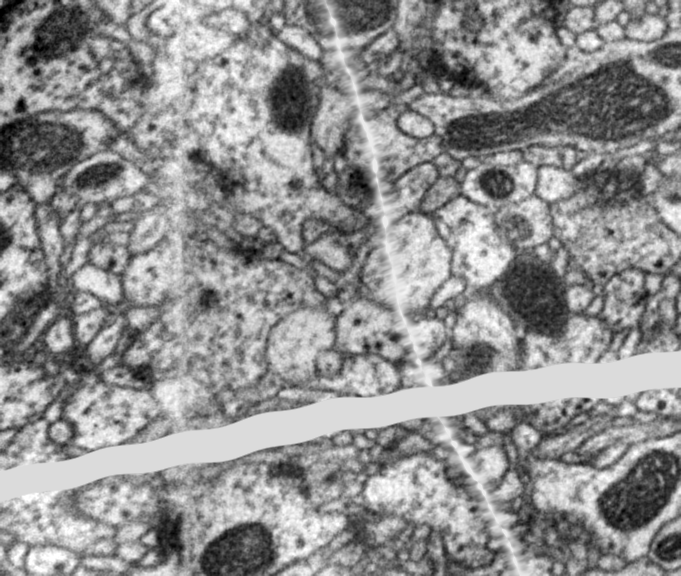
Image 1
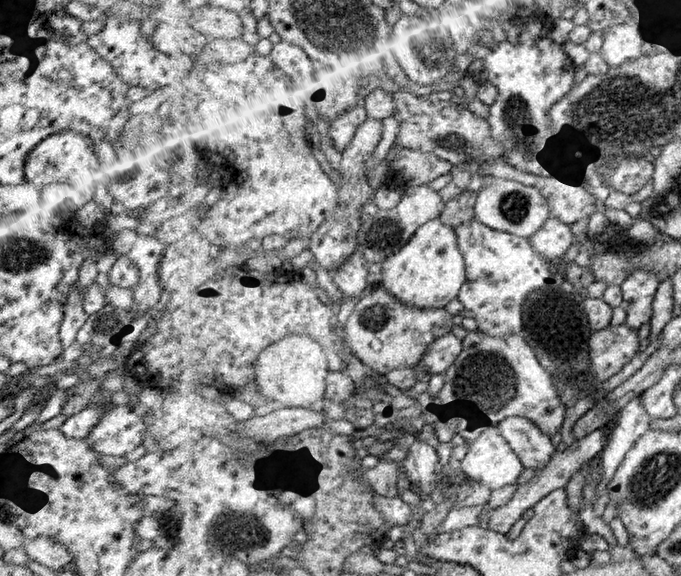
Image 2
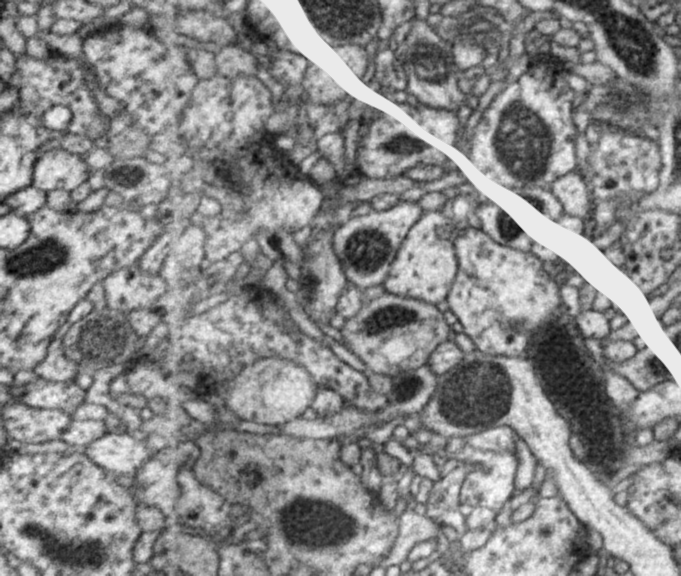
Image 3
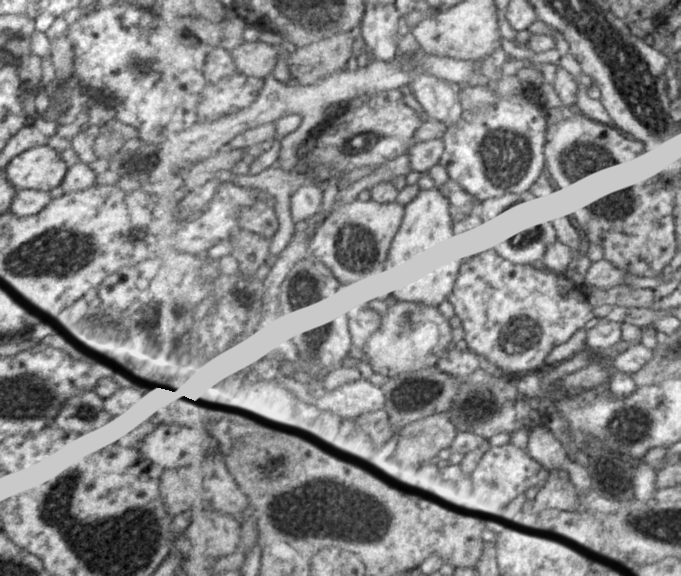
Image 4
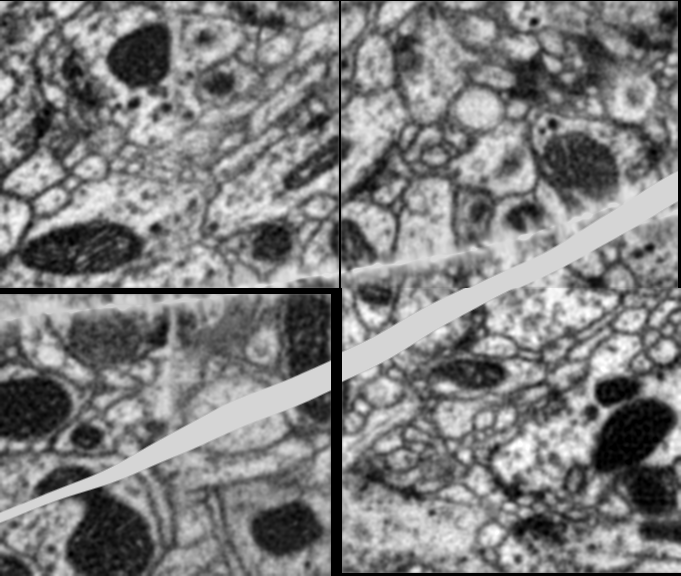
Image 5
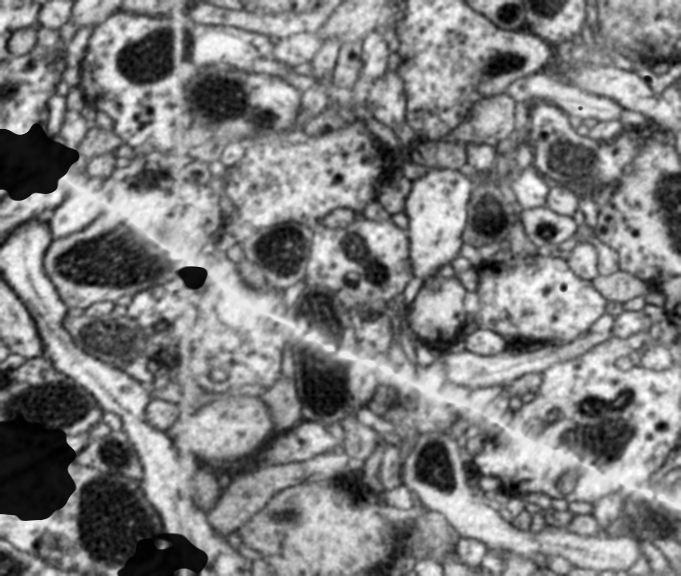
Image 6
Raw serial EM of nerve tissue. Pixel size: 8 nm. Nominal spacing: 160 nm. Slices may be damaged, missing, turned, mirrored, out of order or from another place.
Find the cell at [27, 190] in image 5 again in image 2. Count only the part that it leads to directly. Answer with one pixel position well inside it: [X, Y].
[64, 157]

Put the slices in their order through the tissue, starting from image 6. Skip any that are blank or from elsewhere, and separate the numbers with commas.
6, 5, 4, 3, 2, 1

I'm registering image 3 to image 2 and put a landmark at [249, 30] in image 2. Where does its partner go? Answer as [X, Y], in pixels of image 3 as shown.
[244, 38]

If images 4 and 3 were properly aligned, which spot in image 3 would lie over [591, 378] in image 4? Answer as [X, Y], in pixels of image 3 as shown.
[592, 374]

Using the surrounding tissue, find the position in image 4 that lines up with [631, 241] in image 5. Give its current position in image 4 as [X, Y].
[622, 247]

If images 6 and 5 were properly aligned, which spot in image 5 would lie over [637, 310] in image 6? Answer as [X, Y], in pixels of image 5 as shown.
[649, 310]

